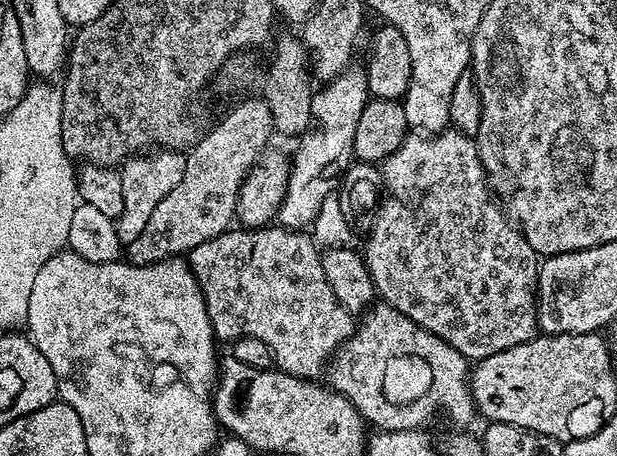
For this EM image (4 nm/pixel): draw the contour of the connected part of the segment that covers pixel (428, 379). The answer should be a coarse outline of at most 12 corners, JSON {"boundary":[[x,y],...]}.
{"boundary":[[376,304],[326,380],[377,431],[477,417],[470,362]]}

